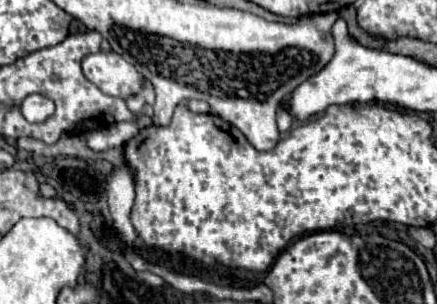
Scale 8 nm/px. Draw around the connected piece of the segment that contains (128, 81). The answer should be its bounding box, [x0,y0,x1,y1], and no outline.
[82,53,144,97]

